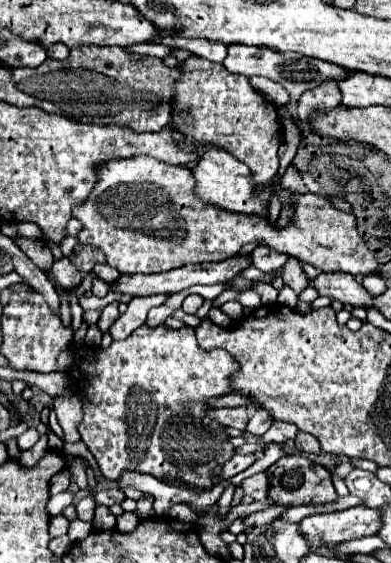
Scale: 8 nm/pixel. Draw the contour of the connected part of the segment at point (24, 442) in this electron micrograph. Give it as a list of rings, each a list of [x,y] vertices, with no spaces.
[[[28,427],[28,429],[18,437],[18,447],[20,447],[20,449],[30,449],[38,439],[40,439],[38,429],[36,429],[36,427]]]

